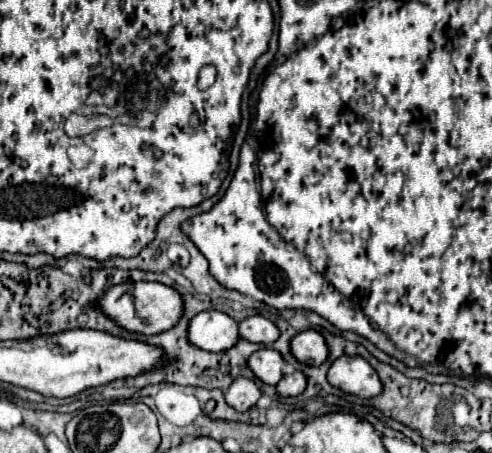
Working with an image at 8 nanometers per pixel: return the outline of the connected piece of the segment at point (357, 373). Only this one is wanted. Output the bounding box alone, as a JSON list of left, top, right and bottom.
[326,356,382,398]

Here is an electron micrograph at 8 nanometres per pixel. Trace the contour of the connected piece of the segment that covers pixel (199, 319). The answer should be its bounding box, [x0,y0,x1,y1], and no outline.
[188,310,238,352]

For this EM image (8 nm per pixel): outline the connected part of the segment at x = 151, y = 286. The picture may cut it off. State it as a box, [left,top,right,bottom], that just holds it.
[96,282,184,336]

